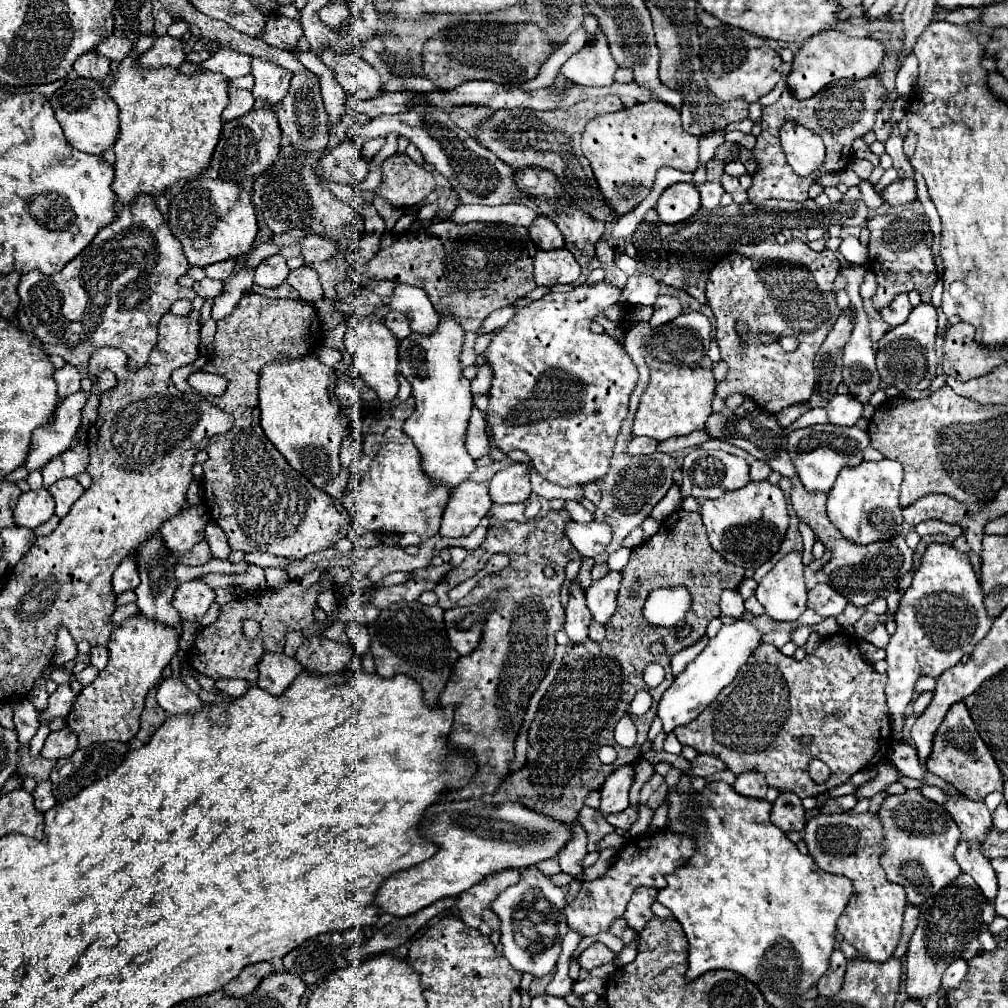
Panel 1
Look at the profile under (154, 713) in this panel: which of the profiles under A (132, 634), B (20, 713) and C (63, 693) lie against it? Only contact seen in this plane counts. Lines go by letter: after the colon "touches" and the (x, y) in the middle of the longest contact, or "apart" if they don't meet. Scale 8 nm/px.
A: touches (143, 709)
B: apart
C: apart

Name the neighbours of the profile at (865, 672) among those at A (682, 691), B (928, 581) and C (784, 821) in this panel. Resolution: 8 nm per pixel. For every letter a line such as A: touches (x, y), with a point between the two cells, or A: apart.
A: touches (720, 692)
B: touches (887, 707)
C: touches (792, 792)

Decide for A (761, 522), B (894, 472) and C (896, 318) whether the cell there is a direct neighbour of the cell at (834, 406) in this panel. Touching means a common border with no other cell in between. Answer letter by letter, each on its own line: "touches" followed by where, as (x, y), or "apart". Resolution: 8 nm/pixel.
A: apart
B: apart
C: apart

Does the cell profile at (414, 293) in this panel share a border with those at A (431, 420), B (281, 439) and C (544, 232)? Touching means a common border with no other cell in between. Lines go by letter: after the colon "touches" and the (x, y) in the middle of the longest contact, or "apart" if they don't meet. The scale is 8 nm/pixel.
A: touches (432, 332)
B: apart
C: apart

